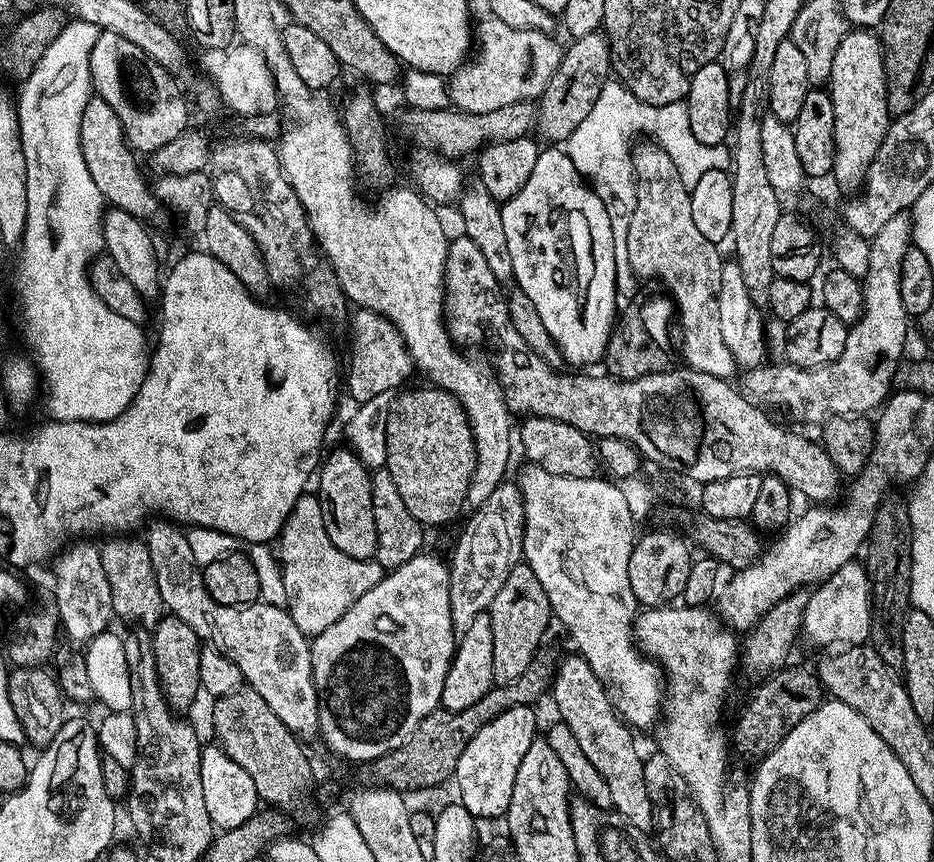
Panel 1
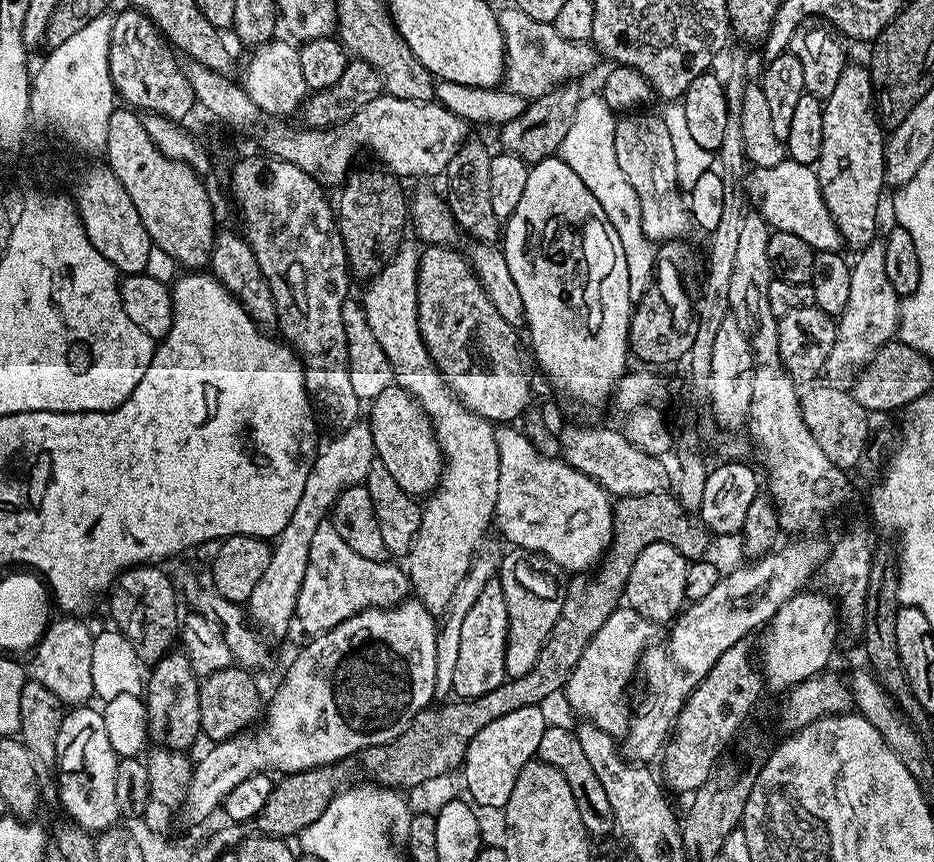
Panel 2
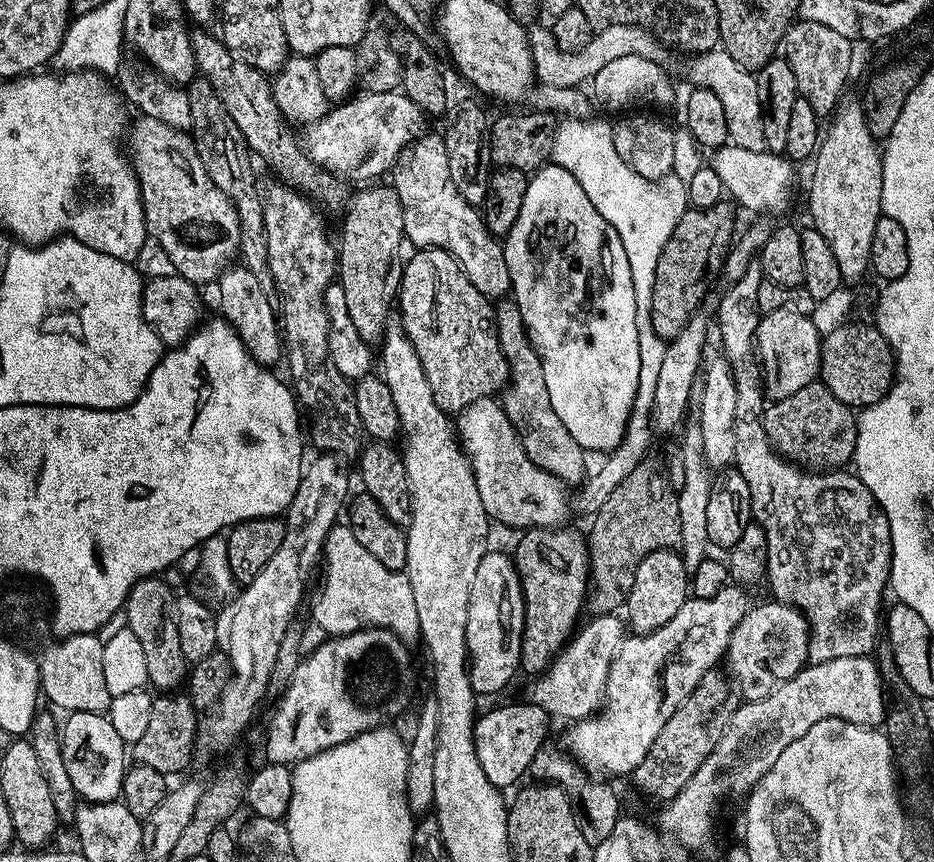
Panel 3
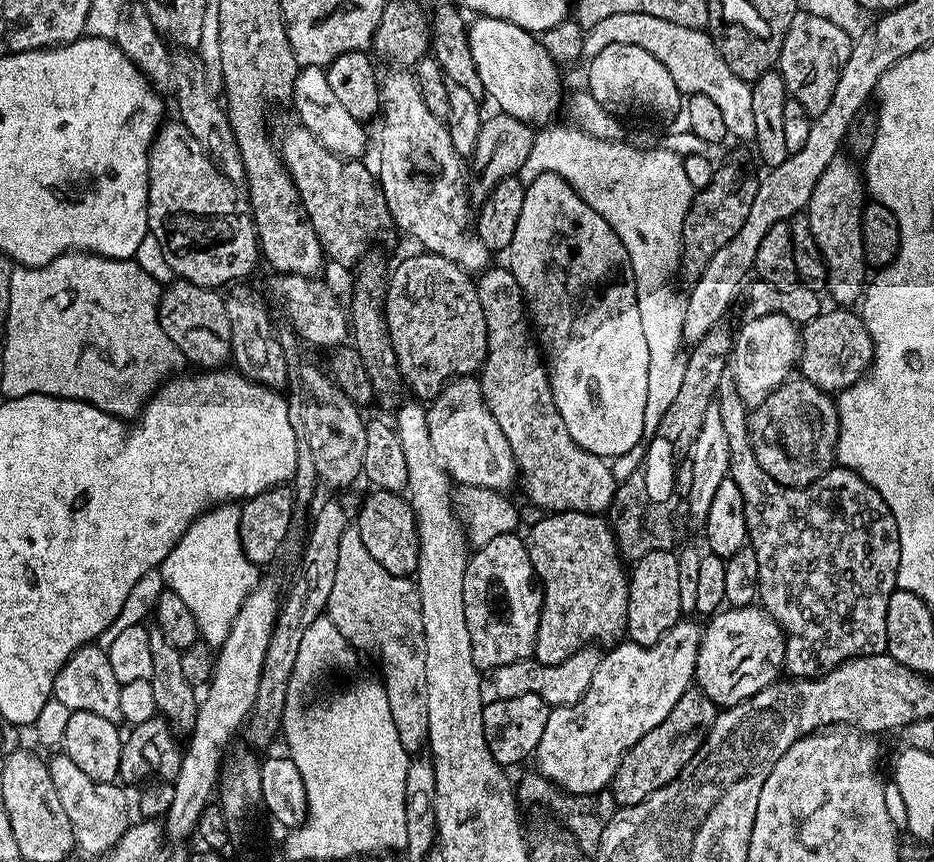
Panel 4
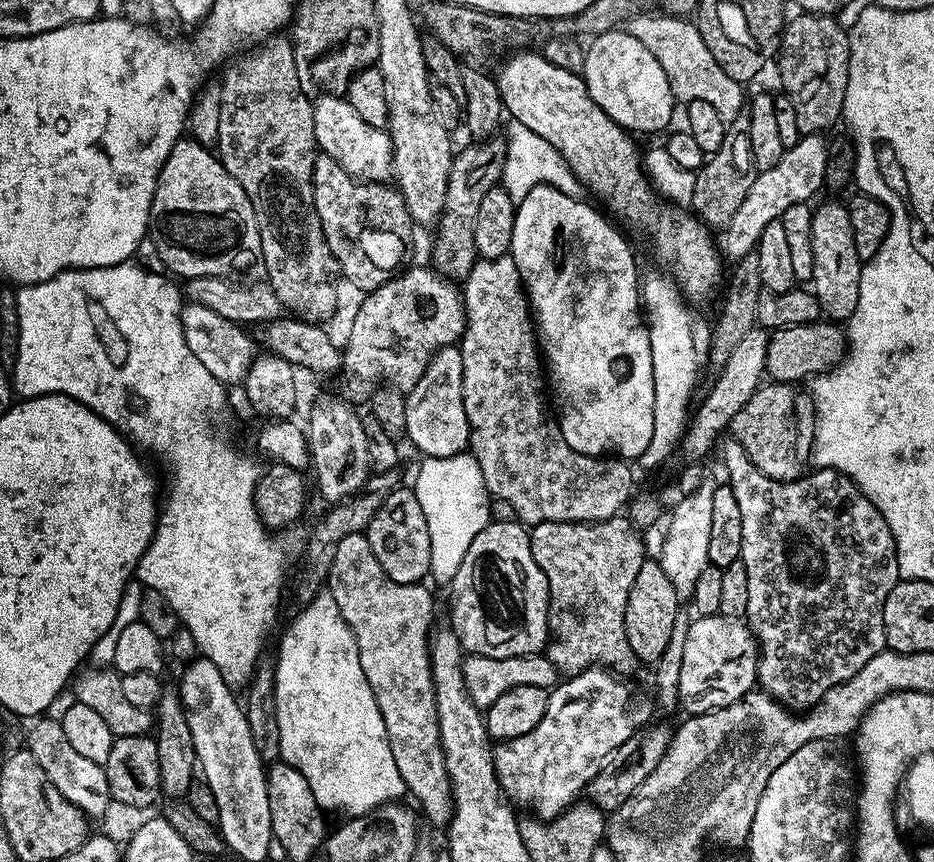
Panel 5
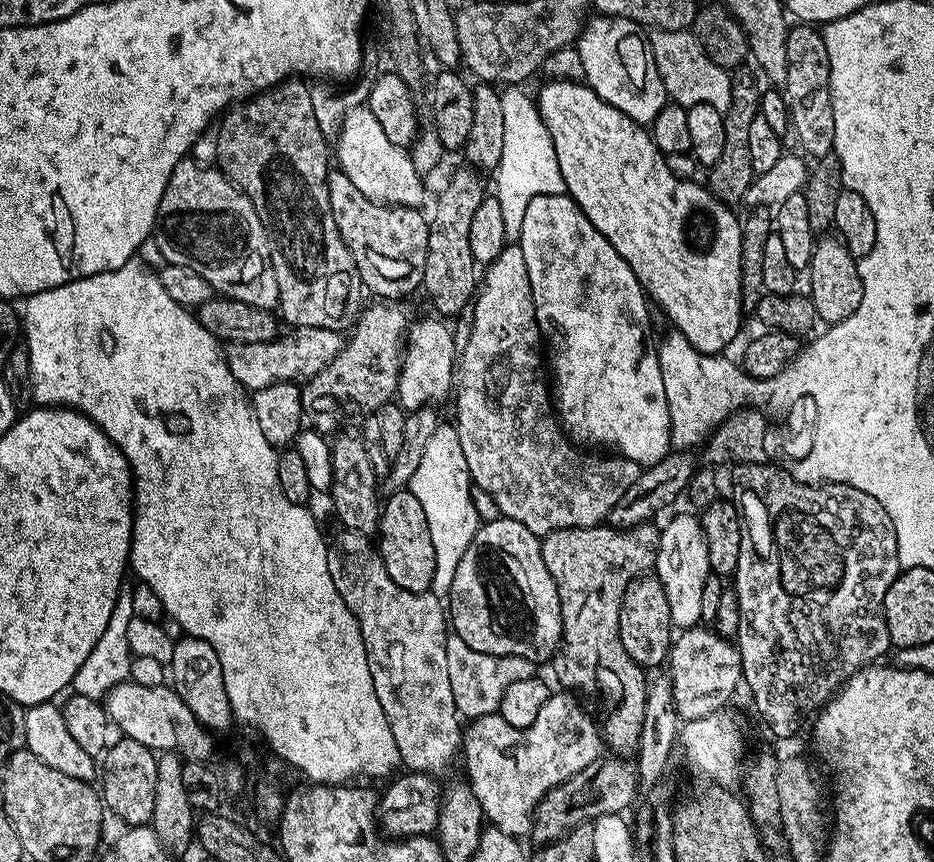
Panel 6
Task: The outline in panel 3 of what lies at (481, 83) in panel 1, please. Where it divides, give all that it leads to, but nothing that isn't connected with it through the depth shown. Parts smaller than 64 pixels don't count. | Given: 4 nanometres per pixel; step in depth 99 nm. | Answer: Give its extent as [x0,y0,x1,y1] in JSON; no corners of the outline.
[527,24,665,88]

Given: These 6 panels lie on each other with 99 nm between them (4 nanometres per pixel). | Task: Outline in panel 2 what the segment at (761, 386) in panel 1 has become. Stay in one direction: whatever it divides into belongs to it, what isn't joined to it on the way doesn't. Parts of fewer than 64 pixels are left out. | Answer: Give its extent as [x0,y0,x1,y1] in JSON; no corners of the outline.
[823,238,900,386]

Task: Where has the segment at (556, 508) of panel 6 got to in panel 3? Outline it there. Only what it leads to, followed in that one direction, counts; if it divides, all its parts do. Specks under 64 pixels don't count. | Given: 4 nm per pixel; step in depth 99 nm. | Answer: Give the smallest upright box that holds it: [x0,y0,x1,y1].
[494,298,589,485]

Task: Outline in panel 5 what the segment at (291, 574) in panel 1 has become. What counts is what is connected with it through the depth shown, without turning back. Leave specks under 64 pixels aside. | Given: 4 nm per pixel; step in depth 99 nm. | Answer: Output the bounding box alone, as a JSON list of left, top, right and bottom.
[327,532,452,826]

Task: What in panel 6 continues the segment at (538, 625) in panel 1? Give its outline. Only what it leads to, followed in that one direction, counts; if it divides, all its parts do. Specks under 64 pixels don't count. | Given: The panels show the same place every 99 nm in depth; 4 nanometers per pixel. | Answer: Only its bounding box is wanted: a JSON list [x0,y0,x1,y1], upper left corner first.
[540,523,660,754]

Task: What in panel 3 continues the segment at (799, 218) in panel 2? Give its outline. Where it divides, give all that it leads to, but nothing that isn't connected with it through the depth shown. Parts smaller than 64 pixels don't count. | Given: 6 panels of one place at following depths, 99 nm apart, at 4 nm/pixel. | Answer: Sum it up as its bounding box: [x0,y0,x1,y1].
[708,143,794,214]

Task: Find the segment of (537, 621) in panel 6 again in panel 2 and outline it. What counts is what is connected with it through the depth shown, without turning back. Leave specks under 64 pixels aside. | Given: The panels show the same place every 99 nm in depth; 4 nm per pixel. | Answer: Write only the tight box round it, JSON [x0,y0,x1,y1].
[452,582,508,699]

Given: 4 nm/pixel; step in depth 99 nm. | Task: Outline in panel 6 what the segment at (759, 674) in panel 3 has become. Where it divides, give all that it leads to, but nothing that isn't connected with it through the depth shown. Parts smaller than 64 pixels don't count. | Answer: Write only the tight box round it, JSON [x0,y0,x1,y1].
[666,626,742,721]

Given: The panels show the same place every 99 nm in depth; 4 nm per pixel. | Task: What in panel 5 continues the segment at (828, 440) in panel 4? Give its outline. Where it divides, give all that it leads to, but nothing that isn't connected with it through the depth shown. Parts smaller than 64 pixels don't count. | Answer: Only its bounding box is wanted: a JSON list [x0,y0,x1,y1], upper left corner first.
[730,383,802,480]

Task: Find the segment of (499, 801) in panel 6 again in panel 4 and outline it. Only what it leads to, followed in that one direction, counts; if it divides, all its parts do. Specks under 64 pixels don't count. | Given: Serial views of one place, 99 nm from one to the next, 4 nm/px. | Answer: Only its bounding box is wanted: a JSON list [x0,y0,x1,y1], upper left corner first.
[534,618,702,796]

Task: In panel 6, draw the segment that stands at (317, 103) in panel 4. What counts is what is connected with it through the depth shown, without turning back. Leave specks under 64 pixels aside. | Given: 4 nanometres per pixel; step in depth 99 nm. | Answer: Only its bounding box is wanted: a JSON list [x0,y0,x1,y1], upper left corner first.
[334,106,425,209]

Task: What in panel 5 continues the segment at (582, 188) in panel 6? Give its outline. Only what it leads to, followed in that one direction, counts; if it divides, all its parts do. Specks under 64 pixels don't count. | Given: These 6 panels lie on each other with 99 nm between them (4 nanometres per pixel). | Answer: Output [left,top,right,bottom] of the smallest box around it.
[495,51,722,305]

